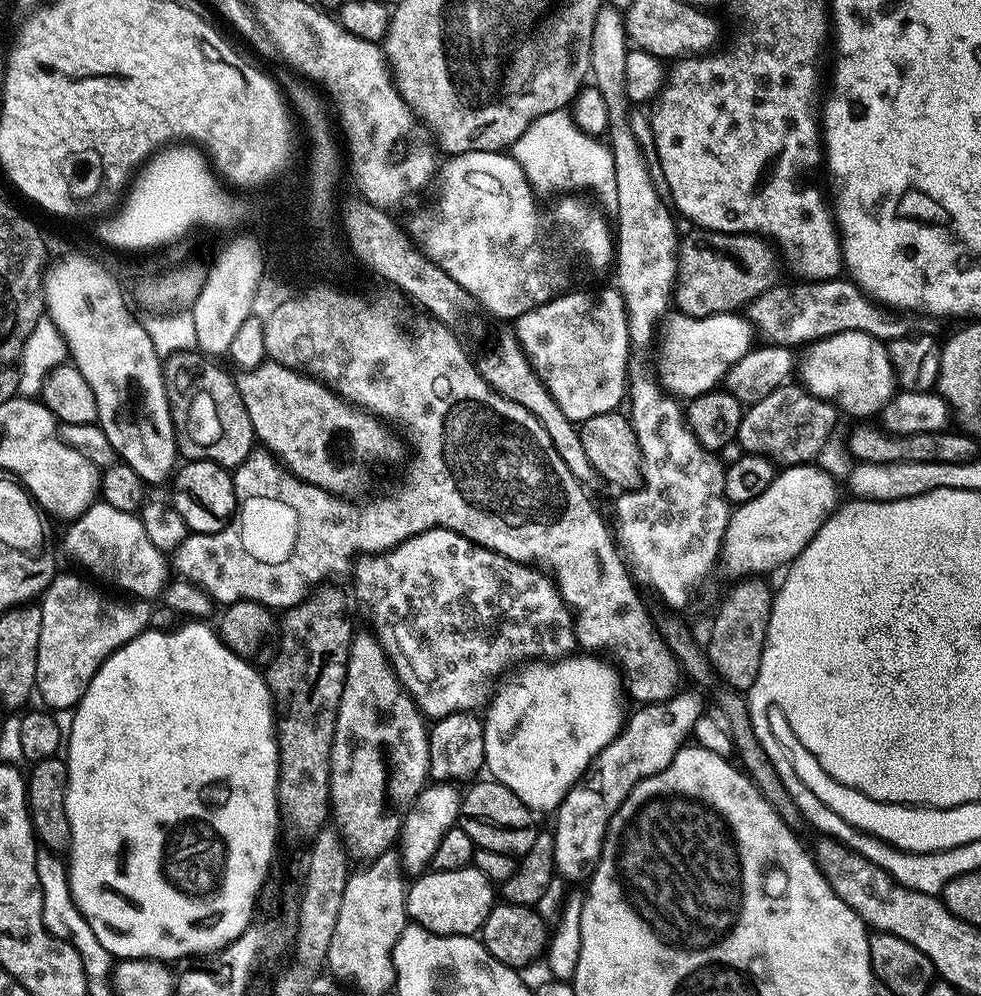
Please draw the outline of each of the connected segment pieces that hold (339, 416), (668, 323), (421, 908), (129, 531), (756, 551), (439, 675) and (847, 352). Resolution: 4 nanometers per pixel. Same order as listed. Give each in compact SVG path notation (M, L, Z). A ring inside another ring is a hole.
M265 362L256 368L241 371L235 377L238 394L242 394L242 406L250 414L257 441L271 452L291 475L308 484L341 498L360 498L372 480L375 464L396 464L406 452L406 444L399 440L380 416L365 410L332 391L315 376L295 372L275 362Z
M734 312L713 316L672 314L663 321L664 353L658 360L658 379L678 398L701 396L723 381L728 371L754 346L752 321Z
M469 866L462 870L446 870L445 872L425 871L417 875L416 880L407 885L404 901L408 911L409 921L417 929L425 932L433 932L442 938L472 938L484 927L486 918L490 914L493 904L497 903L498 896L494 891L493 881L482 874L475 866Z
M93 502L67 528L64 548L85 568L85 573L93 572L88 574L97 581L105 580L100 582L113 584L121 588L116 589L121 593L142 600L151 601L152 596L159 597L163 593L170 580L170 564L166 556L160 553L159 546L152 541L153 533L140 521L137 513L117 510L115 506L103 502Z
M816 462L793 464L777 471L774 482L758 498L750 498L750 502L731 509L724 544L720 547L723 567L725 564L742 578L747 574L768 574L771 568L796 559L842 500L835 478L818 465Z
M426 530L389 552L361 556L354 564L355 576L356 596L368 607L371 631L388 655L400 684L421 713L433 721L455 712L483 709L503 672L532 661L563 660L577 647L570 610L543 571L491 552L454 530Z
M843 332L842 334L834 334L833 336L828 336L825 340L817 340L807 349L809 351L802 356L802 359L798 364L798 380L803 387L807 388L808 392L812 396L818 397L819 400L831 400L833 404L836 405L837 409L841 413L844 412L848 416L856 416L852 418L872 418L872 415L883 413L884 408L888 403L891 402L893 396L896 395L898 391L898 385L896 382L896 371L892 369L892 363L888 357L888 350L885 341L874 338L870 334L862 334L861 332Z

